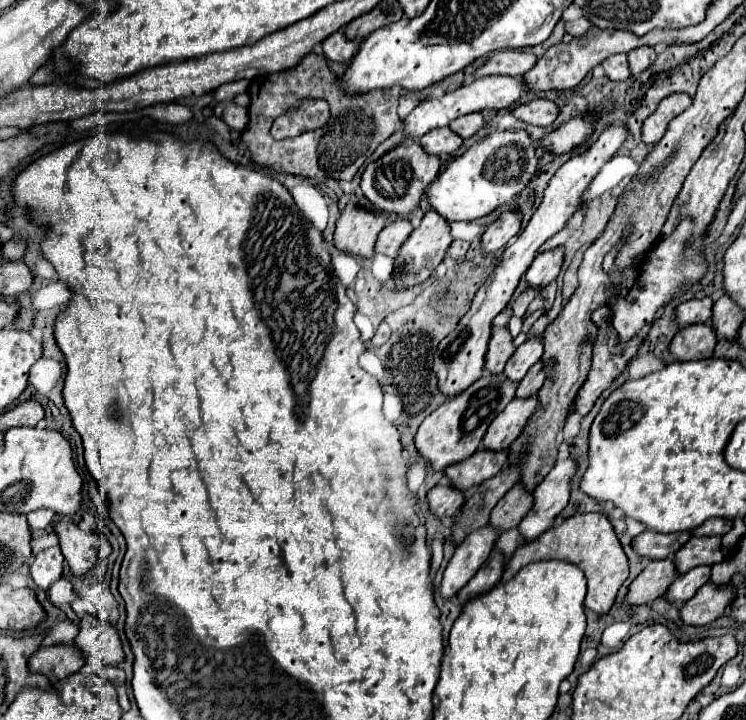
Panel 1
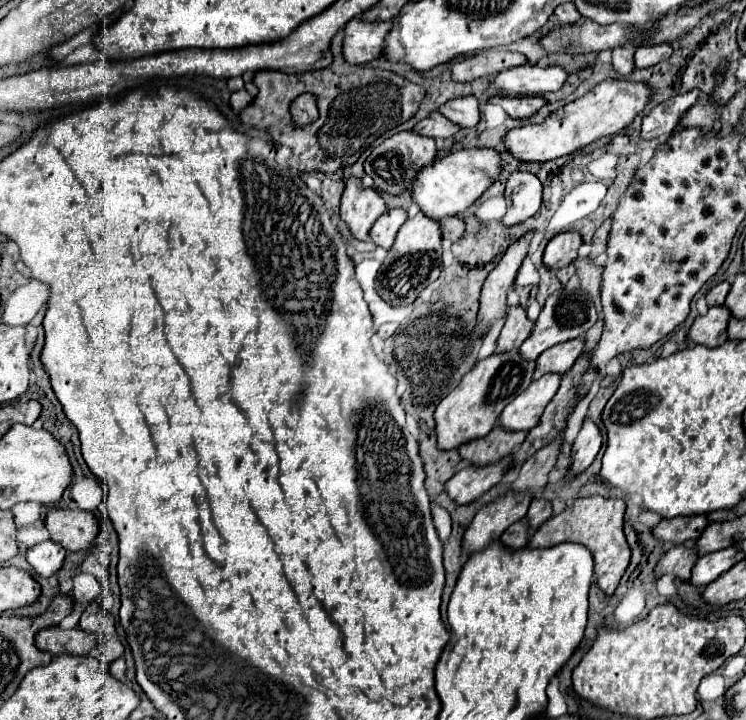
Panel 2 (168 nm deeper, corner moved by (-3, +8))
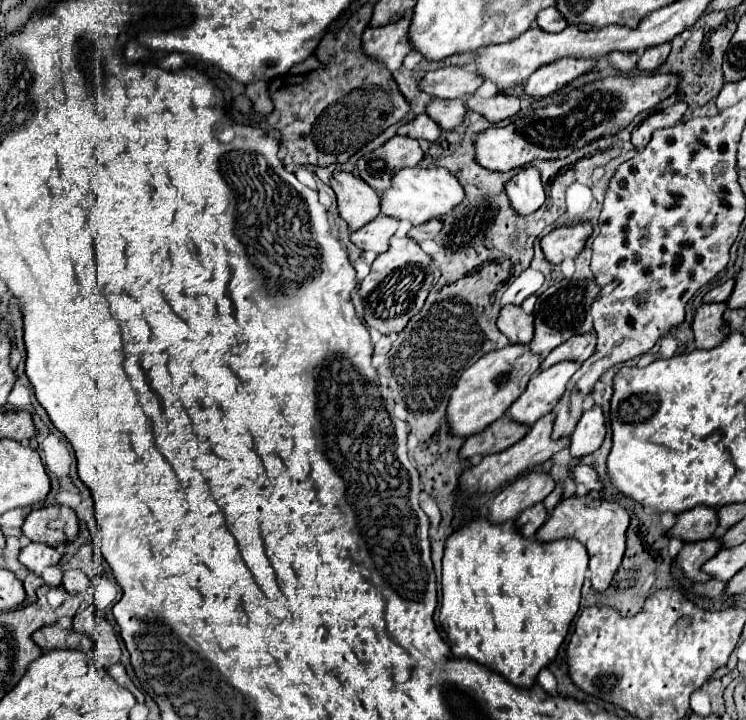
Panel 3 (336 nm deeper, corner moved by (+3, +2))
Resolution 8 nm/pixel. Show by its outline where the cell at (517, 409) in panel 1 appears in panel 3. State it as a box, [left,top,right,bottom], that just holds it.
[508,361,580,425]

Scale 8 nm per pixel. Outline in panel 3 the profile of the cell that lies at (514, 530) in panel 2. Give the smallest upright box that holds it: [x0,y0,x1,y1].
[516,503,548,537]

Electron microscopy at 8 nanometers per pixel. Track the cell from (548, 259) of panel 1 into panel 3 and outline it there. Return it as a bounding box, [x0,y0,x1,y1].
[540,221,592,263]

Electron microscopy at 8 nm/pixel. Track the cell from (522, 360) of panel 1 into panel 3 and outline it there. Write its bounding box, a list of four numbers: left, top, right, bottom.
[530,281,600,355]

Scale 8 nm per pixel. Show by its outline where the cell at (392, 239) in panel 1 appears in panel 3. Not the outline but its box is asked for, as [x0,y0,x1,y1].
[350,215,400,255]

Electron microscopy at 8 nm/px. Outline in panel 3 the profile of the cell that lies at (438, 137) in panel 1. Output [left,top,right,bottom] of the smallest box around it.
[398,115,442,143]

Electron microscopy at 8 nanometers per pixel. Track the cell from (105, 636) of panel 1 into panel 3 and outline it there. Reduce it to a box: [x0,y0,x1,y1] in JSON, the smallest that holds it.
[90,621,122,669]

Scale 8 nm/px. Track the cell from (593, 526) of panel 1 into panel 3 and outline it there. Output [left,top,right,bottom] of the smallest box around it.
[536,493,630,591]

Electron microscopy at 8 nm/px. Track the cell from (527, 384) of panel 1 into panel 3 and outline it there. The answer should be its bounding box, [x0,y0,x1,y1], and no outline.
[542,329,596,369]

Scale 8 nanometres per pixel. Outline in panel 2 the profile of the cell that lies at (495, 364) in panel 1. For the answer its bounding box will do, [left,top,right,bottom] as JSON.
[496,305,532,353]

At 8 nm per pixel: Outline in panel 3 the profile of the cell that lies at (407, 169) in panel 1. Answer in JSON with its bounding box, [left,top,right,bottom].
[356,135,424,191]

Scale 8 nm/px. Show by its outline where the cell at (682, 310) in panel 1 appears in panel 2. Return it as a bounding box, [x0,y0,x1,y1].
[706,281,730,307]

